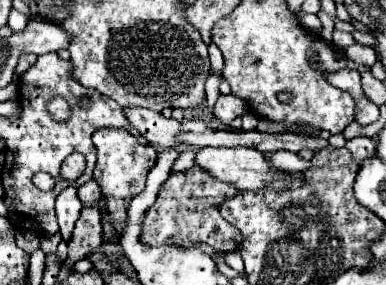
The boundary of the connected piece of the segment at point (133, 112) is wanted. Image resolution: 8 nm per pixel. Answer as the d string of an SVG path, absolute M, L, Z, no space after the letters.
M128 106L122 108L124 116L128 122L154 146L178 146L182 144L178 138L180 132L180 122L174 118L164 118L158 112L152 112L148 108L138 108L138 106Z

